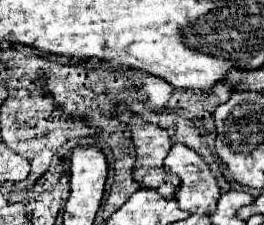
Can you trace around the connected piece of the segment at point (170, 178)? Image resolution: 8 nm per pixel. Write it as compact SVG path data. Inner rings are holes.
M122 108L120 110L120 120L124 124L130 124L130 130L132 130L132 140L134 140L134 146L136 146L136 166L134 166L134 180L144 186L144 188L154 188L158 190L164 198L174 198L178 186L182 184L182 180L178 180L178 176L174 176L172 172L166 172L164 170L164 158L168 156L168 150L172 148L172 140L168 136L166 130L162 130L160 126L156 124L150 124L146 120L142 120L138 114L134 114L132 110L128 108Z

